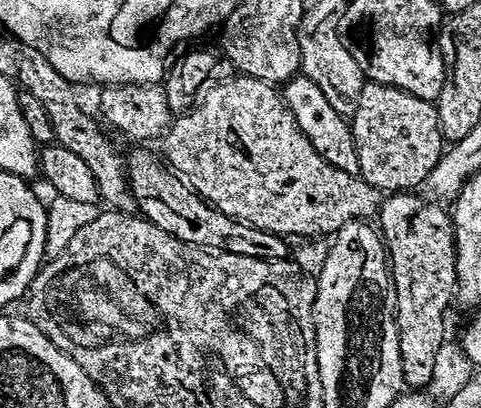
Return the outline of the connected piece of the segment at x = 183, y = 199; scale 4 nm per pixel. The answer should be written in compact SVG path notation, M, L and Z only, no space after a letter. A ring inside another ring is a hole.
M143 146L127 154L128 188L135 199L138 211L147 220L161 227L166 233L190 244L202 244L203 247L227 253L245 254L249 257L261 257L263 260L286 259L288 244L278 233L261 231L240 220L235 220L224 212L211 207L198 192L194 192L187 181L173 171L160 157L159 159Z

